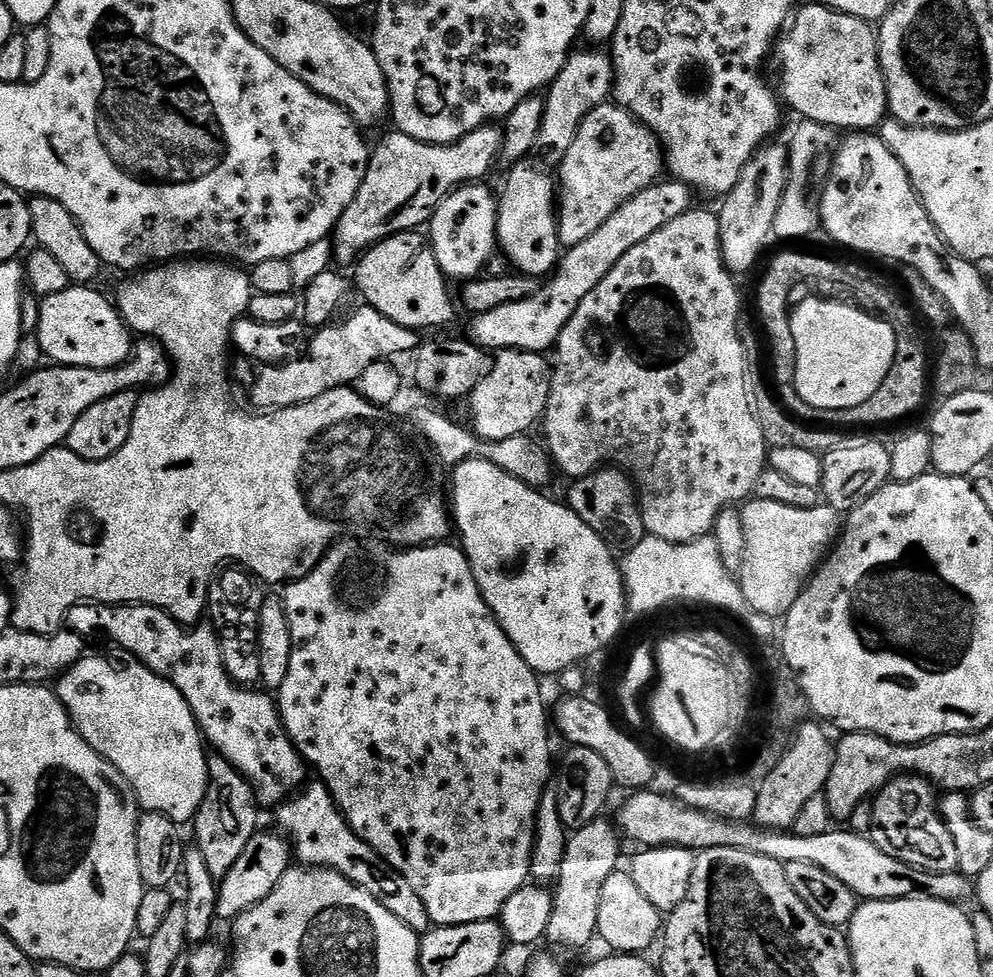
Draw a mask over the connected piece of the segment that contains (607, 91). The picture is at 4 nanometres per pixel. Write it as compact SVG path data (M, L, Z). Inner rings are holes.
M584 46L579 50L573 51L569 55L568 61L562 66L562 70L556 75L555 80L550 85L550 93L546 100L546 111L544 113L544 121L542 122L542 130L538 134L538 142L536 148L544 151L546 155L559 158L566 154L566 150L570 150L574 138L578 134L578 126L582 126L582 120L586 118L586 114L590 114L590 110L594 110L598 106L609 103L610 97L613 95L612 90L612 58L607 51L601 50L596 46Z

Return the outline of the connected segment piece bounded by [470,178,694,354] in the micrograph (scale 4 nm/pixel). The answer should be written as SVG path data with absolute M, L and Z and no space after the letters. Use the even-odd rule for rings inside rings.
M671 178L661 179L634 194L634 198L622 202L622 206L618 206L618 210L614 210L614 214L610 214L610 218L590 234L590 238L578 242L578 246L561 255L550 279L541 283L533 296L479 313L473 319L476 321L472 324L471 339L485 350L516 348L520 352L544 354L555 349L562 330L570 322L574 310L578 310L582 298L586 298L586 294L590 294L590 290L594 290L594 286L598 286L598 282L602 282L602 278L606 278L606 274L610 274L610 270L614 270L614 266L618 266L618 262L622 262L638 242L646 242L646 238L658 234L666 222L674 222L674 218L682 218L682 214L689 212L693 207L692 196L693 189Z

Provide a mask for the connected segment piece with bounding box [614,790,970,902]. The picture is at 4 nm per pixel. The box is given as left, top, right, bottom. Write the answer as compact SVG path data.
M636 790L614 816L619 831L628 836L634 843L644 848L691 848L703 850L730 846L738 850L750 850L750 854L762 854L766 858L774 858L779 864L790 862L810 862L810 866L818 866L818 870L826 870L838 882L850 886L850 890L861 901L865 900L906 900L923 894L933 900L960 902L964 895L969 895L969 877L954 872L924 872L921 868L910 866L906 862L898 862L898 858L890 858L876 845L875 839L851 830L833 830L826 834L818 834L814 838L802 838L791 830L773 830L762 828L752 822L739 820L723 820L711 816L697 808L688 808L671 795L663 796L653 790Z

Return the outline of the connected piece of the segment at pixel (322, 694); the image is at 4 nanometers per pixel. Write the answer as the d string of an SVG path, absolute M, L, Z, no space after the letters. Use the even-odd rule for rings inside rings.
M337 542L324 553L310 574L293 580L283 589L286 618L290 622L290 670L278 689L280 721L309 769L317 772L319 783L332 791L336 805L348 824L383 860L388 860L422 898L433 925L454 926L495 920L506 898L529 883L532 851L536 841L536 815L554 772L552 740L548 737L550 712L544 709L537 673L518 654L502 626L488 609L470 570L464 549L452 542L425 544L423 548L363 552L352 544Z

